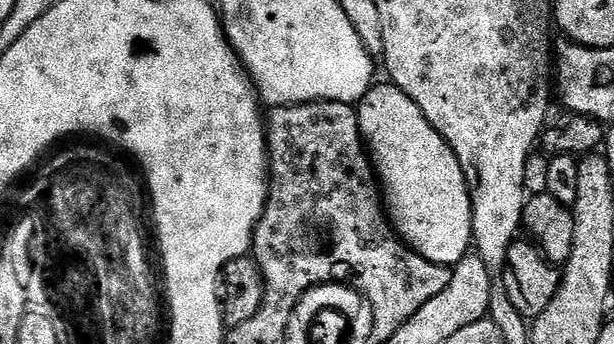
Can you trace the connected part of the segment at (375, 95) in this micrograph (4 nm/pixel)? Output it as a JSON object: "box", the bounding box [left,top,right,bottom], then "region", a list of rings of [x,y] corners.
{"box":[356,84,473,267],"region":[[[374,84],[370,86],[369,91],[361,98],[359,105],[356,107],[357,119],[361,125],[361,136],[367,147],[367,153],[371,159],[371,165],[375,171],[376,177],[379,179],[380,189],[383,191],[384,197],[387,199],[388,205],[394,206],[391,210],[391,226],[396,230],[401,241],[406,243],[409,249],[415,253],[421,254],[428,262],[434,262],[440,266],[454,267],[457,263],[462,262],[470,253],[471,241],[473,238],[473,205],[469,199],[469,186],[465,182],[465,173],[459,164],[459,160],[455,156],[455,152],[445,141],[443,136],[439,136],[439,132],[433,127],[423,116],[423,112],[411,101],[399,87],[392,84],[380,86]]]}

